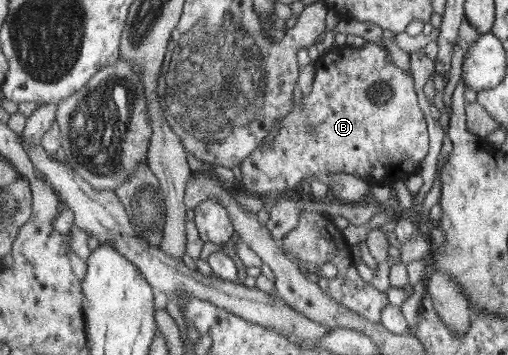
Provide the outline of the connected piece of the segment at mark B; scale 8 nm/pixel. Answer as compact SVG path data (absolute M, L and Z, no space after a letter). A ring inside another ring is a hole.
M367 44L363 47L357 48L333 48L326 54L322 55L320 59L315 61L315 75L312 84L312 89L309 95L304 95L301 98L302 107L294 107L292 112L289 112L280 123L279 134L273 138L273 142L269 146L262 148L263 143L247 156L241 165L242 170L242 183L245 186L245 190L249 193L255 193L257 195L269 195L270 193L286 193L291 192L293 189L301 185L303 181L309 178L315 178L318 174L331 174L338 172L346 172L353 174L357 177L366 177L371 175L375 177L375 180L383 184L389 182L401 180L406 176L412 176L417 167L413 165L419 165L423 161L423 157L427 155L427 149L429 149L429 137L427 137L427 123L425 123L425 115L421 111L421 107L417 102L417 95L415 95L415 87L413 87L413 81L411 81L411 74L406 74L401 68L398 68L395 63L389 63L387 61L387 51L381 49L376 44ZM308 127L312 127L315 130L314 134L307 132Z

